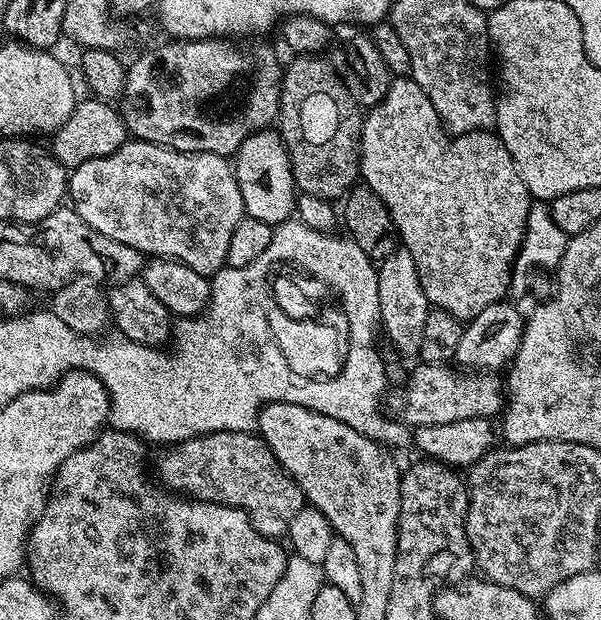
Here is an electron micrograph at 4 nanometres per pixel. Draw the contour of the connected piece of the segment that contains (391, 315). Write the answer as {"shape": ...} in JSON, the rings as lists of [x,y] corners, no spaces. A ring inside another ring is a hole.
{"shape":[[[396,249],[387,259],[377,264],[378,284],[380,285],[380,324],[381,330],[394,342],[394,347],[402,355],[417,356],[424,341],[424,323],[432,310],[428,297],[420,285],[420,277],[416,273],[416,261],[412,261],[412,253],[404,249]]]}

